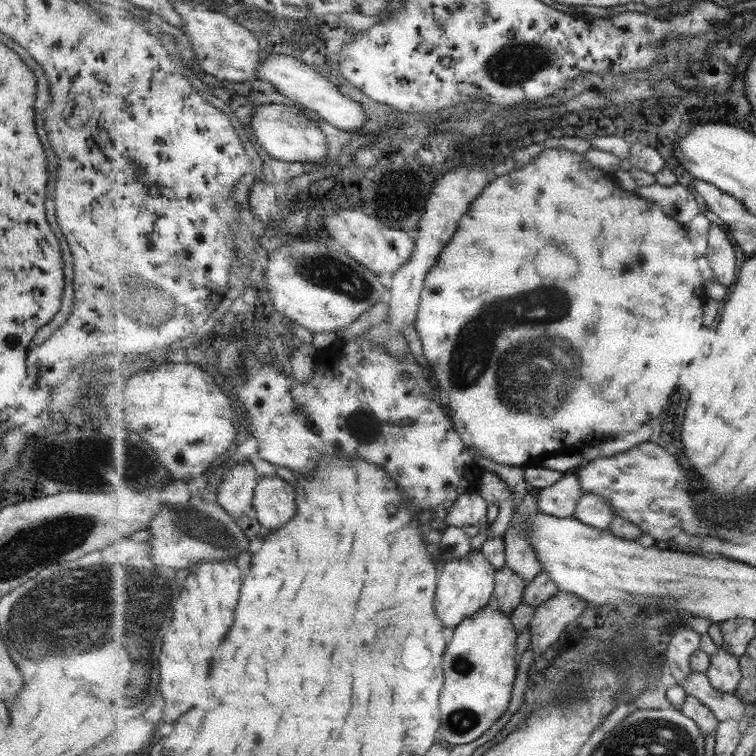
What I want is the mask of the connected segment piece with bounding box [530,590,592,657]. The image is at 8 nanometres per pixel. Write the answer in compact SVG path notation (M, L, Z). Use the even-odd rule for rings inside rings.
M561 590L554 598L539 606L530 626L534 657L558 642L568 625L585 614L584 610L588 610L591 605L589 600L580 595Z

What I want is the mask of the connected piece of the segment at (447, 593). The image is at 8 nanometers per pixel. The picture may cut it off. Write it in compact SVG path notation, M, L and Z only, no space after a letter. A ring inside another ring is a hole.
M483 549L473 550L464 558L453 558L448 561L439 578L436 606L438 614L452 632L466 618L472 618L493 602L493 594L498 586L497 573L497 568Z

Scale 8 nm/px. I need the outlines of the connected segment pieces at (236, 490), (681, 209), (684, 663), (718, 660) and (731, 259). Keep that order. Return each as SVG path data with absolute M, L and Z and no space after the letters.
M245 436L234 448L235 465L223 474L217 500L234 518L255 509L253 502L260 479L276 475L276 466L262 459L259 445L256 438Z
M660 183L642 186L637 188L637 194L659 204L666 214L685 226L696 220L703 210L701 201L696 200L696 192L680 183L674 186L664 186Z
M681 626L667 644L666 664L669 665L676 683L682 688L685 688L685 683L694 674L691 662L694 653L700 648L700 642L702 635L694 629Z
M725 644L720 645L719 651L713 655L713 664L708 676L710 682L725 693L735 693L742 683L744 671L741 667L741 658L731 653Z
M713 223L709 238L709 253L707 258L715 272L715 280L732 286L739 278L738 252L732 243L730 234L722 228L722 224Z

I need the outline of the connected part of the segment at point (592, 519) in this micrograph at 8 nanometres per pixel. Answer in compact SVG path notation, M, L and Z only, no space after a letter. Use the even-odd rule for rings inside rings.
M585 494L577 507L576 517L603 531L610 529L617 517L617 510L610 501L607 501L605 496Z

